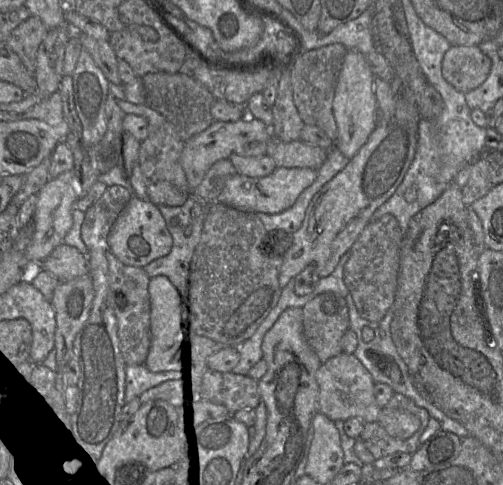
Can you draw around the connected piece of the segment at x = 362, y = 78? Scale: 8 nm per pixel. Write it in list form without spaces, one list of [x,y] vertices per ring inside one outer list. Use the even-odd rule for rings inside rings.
[[[348,50],[345,54],[335,88],[332,110],[337,125],[334,146],[346,158],[351,159],[376,127],[377,100],[374,92],[374,75],[364,54],[355,50]]]

